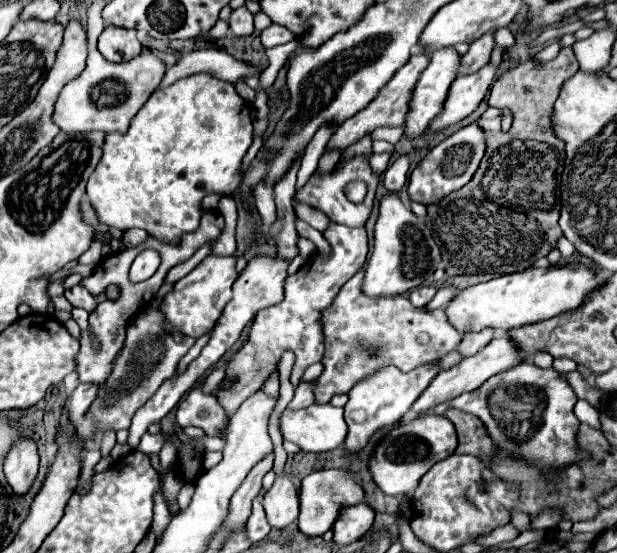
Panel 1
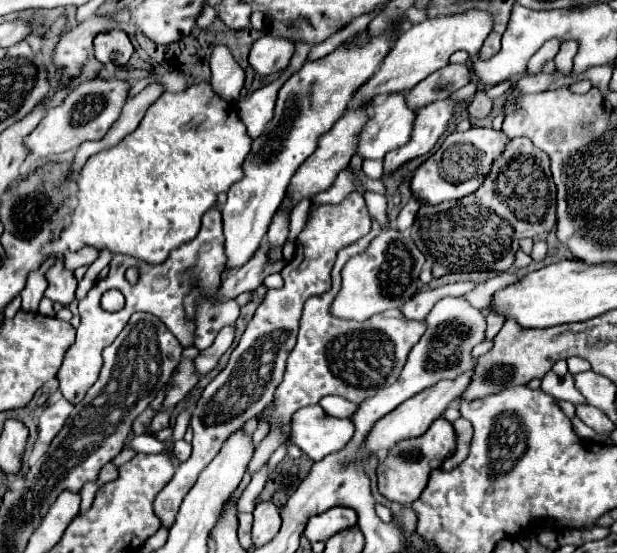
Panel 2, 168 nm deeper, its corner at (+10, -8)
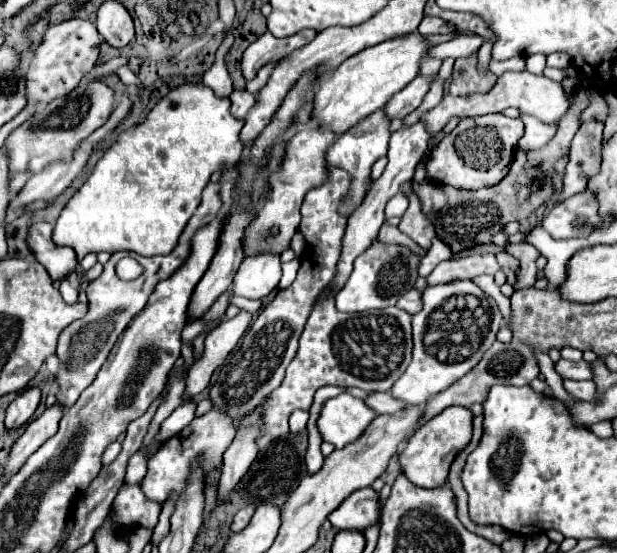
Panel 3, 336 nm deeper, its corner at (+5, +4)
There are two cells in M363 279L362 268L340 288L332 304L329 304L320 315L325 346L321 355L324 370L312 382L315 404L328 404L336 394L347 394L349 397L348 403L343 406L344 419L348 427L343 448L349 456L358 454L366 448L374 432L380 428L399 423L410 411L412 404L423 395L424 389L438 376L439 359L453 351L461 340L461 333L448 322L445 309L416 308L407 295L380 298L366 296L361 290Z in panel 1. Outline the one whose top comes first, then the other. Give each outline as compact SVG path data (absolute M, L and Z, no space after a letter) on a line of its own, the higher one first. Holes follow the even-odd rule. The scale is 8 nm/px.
M362 268L340 288L332 304L320 315L325 346L321 355L324 370L312 382L315 404L328 404L336 394L349 393L359 380L381 368L396 367L405 373L428 361L442 359L461 340L461 333L448 322L445 309L416 308L407 295L366 296L361 290L363 279Z
M436 359L412 369L411 372L404 373L396 367L384 367L364 380L359 380L347 393L348 403L343 406L344 419L348 427L348 433L343 442L346 454L349 456L358 454L366 448L374 432L384 426L397 425L439 372L440 360Z

